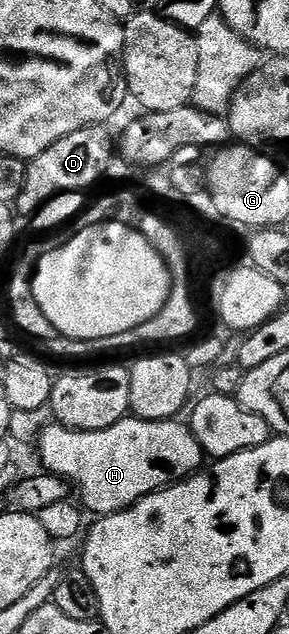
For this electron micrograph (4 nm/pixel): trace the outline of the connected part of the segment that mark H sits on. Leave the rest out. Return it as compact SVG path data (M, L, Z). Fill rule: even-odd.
M128 415L120 423L112 423L112 427L104 427L100 431L76 431L50 423L39 434L36 449L42 460L41 468L69 481L83 510L91 509L94 515L119 513L149 493L166 489L203 468L204 454L196 435L190 430L189 424L182 422L181 425L180 422L178 419L142 421L139 417Z

